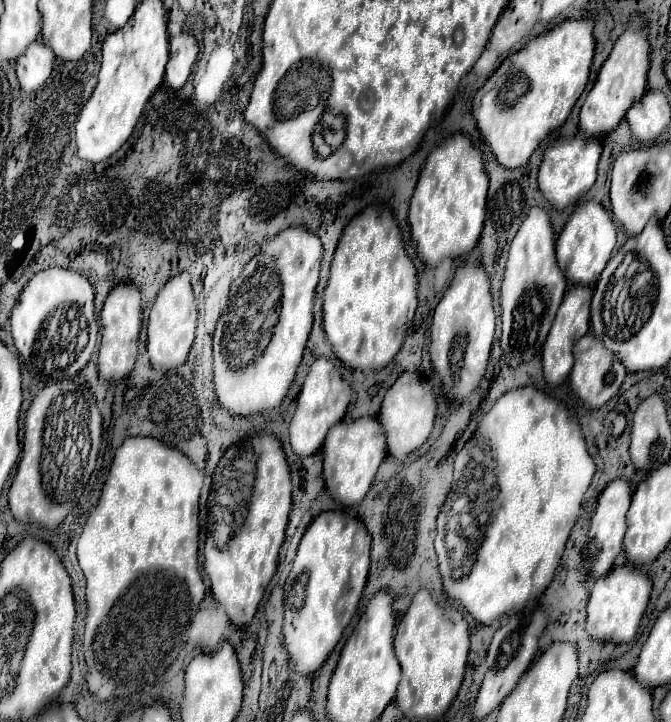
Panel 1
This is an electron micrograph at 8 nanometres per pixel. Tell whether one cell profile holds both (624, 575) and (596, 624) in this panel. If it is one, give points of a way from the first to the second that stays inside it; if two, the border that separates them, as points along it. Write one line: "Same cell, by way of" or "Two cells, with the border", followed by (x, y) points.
Same cell, by way of (614, 587)

